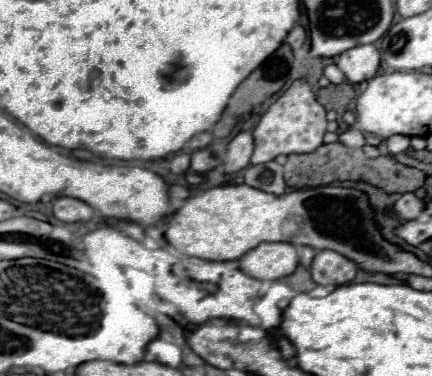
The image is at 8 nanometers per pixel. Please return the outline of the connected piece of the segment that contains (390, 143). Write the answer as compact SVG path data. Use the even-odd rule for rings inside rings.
M392 136L386 140L386 148L390 154L400 154L406 152L410 146L410 138L408 136Z

